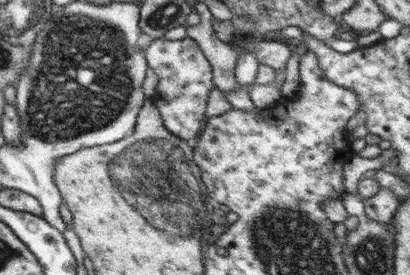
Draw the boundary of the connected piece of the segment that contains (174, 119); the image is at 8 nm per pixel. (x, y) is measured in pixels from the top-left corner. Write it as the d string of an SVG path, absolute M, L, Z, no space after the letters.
M163 37L151 40L144 49L144 56L148 67L159 77L156 94L151 98L159 110L164 126L181 139L189 141L198 137L203 130L209 94L215 88L210 61L190 37L181 41L167 41Z

